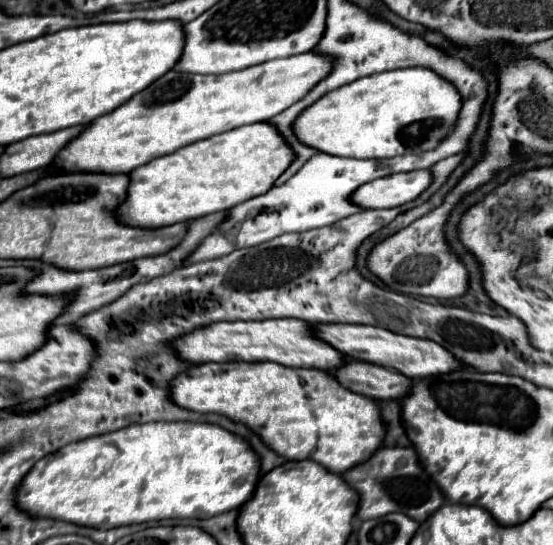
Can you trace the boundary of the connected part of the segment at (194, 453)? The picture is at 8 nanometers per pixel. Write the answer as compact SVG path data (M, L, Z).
M192 421L144 423L82 439L42 457L22 481L18 489L18 505L36 517L52 517L96 529L172 517L208 519L226 511L240 511L242 503L250 501L258 475L258 453L242 437L218 425Z

